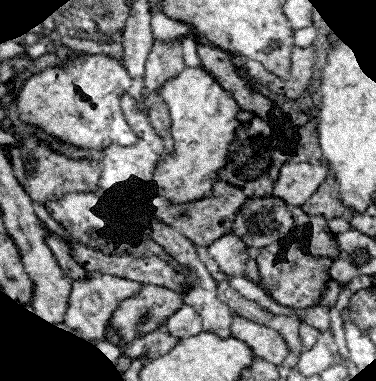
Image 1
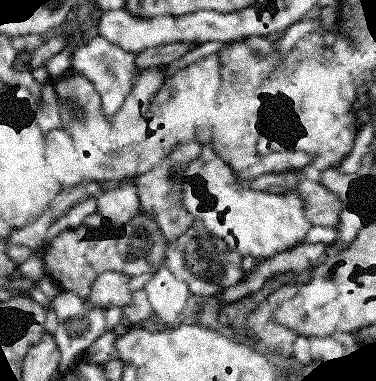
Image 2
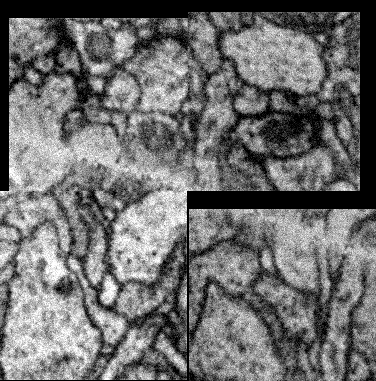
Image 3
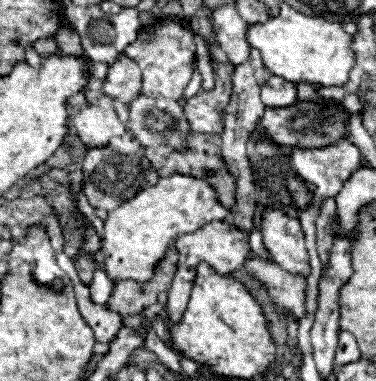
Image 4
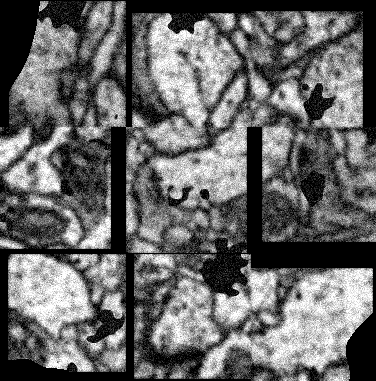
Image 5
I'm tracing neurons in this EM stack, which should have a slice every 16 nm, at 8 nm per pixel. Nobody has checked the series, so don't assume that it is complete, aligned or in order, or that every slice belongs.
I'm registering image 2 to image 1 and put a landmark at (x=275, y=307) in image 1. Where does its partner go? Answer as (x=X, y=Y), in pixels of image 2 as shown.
(x=56, y=231)

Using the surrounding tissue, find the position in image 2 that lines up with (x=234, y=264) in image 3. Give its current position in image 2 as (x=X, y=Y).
(x=231, y=134)

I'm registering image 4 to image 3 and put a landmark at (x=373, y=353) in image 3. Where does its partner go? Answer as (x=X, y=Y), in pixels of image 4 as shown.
(x=362, y=333)

